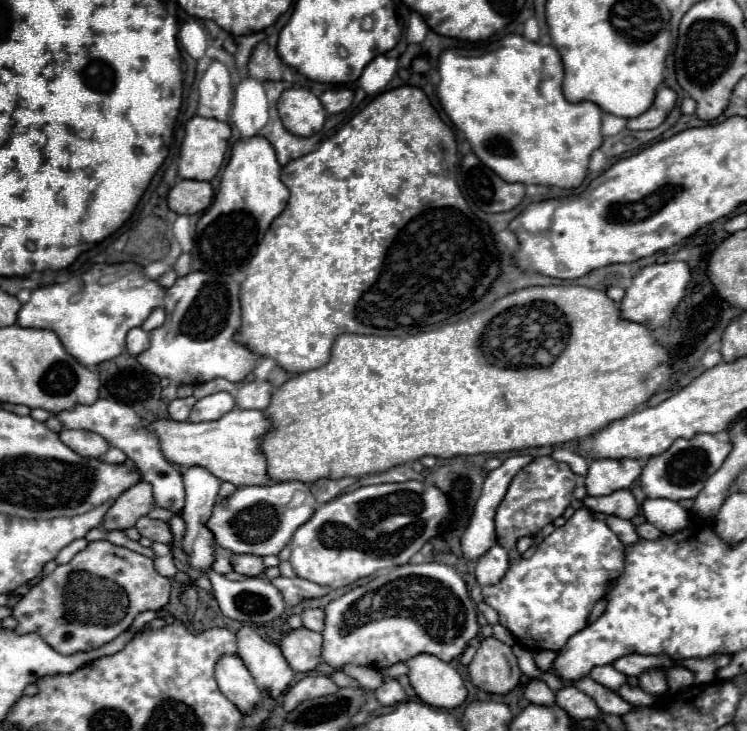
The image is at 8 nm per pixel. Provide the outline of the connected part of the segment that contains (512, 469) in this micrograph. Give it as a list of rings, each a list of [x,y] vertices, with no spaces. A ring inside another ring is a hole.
[[[529,455],[509,457],[509,459],[503,461],[503,465],[501,465],[499,469],[495,469],[495,471],[491,471],[491,473],[487,475],[487,479],[485,479],[485,483],[483,483],[481,497],[479,497],[477,503],[475,503],[475,511],[473,511],[471,523],[469,523],[469,527],[465,529],[465,533],[463,533],[463,537],[461,537],[461,551],[463,551],[463,557],[465,557],[465,559],[477,561],[477,559],[481,559],[481,557],[495,545],[495,523],[493,523],[495,511],[497,511],[501,499],[505,497],[511,479],[513,479],[513,477],[517,475],[517,471],[519,471],[521,467],[525,467],[531,459],[533,459],[533,457],[529,457]]]

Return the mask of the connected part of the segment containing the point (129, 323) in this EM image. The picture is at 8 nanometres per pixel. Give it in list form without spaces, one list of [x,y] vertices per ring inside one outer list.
[[[135,263],[95,265],[91,271],[67,283],[39,287],[21,307],[17,325],[57,333],[65,351],[85,367],[109,361],[123,353],[127,331],[139,327],[149,313],[159,307],[155,305],[155,297],[151,297],[151,281],[139,275],[141,267]]]

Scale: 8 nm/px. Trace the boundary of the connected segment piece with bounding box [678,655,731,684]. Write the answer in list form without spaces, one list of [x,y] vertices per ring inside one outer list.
[[[713,655],[707,659],[683,659],[678,662],[696,674],[696,684],[707,684],[715,679],[717,669],[727,667],[731,663],[731,655]]]

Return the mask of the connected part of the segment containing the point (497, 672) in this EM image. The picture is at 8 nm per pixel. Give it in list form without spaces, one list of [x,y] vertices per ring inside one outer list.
[[[487,637],[481,641],[473,661],[469,663],[469,677],[475,687],[501,695],[509,693],[519,683],[521,671],[511,647],[495,637]]]

